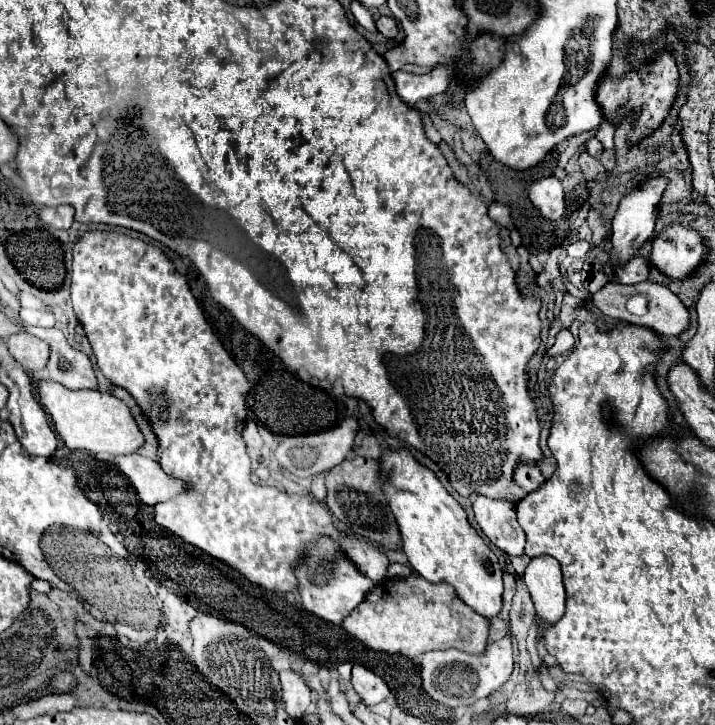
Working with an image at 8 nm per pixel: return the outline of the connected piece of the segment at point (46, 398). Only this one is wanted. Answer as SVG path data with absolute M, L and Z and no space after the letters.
M38 379L36 389L40 405L46 413L50 413L50 419L68 449L82 449L92 455L104 457L136 453L142 447L144 439L136 427L134 417L130 415L130 409L114 395L100 393L96 389L72 391L50 379Z

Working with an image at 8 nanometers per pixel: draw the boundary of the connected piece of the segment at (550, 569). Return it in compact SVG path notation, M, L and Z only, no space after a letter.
M548 555L534 557L524 571L524 583L530 591L538 625L542 625L538 627L538 641L540 641L544 629L560 621L564 613L566 593L558 561Z

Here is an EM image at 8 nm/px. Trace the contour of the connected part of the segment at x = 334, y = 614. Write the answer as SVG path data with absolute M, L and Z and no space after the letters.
M328 539L316 543L316 547L312 545L310 549L310 557L306 557L306 561L296 567L302 607L328 623L340 623L354 607L362 603L362 597L366 597L366 593L374 587L374 581L360 575L358 569L346 557L342 557L344 553L338 551L338 547L332 545Z

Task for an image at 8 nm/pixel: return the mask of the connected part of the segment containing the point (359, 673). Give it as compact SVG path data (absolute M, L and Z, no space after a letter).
M354 665L352 685L354 685L354 691L360 695L360 701L366 707L372 707L372 705L384 701L388 697L388 693L390 693L388 685L376 673L368 671L362 665Z

